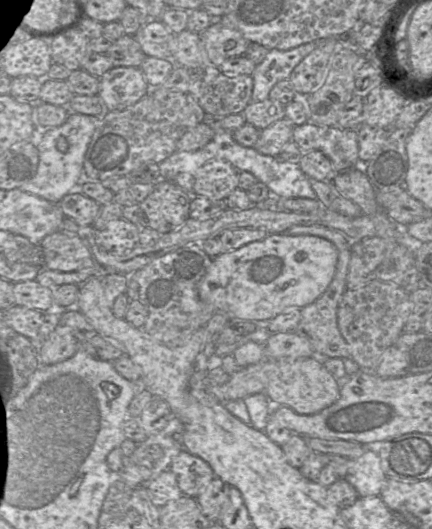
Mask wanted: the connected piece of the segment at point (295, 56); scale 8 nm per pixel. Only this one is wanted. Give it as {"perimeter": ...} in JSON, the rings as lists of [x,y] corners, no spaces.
{"perimeter":[[[315,40],[289,50],[270,49],[251,75],[253,79],[251,102],[268,99],[273,86],[279,81],[289,79],[293,69],[324,42],[325,40]]]}

